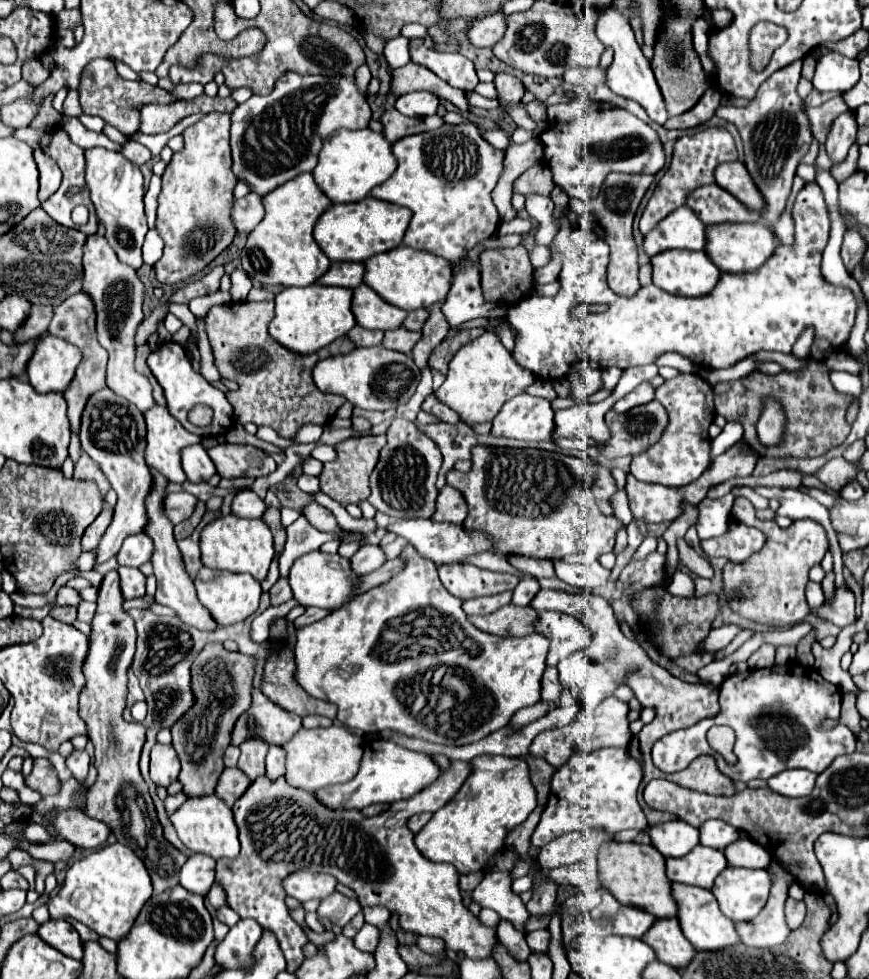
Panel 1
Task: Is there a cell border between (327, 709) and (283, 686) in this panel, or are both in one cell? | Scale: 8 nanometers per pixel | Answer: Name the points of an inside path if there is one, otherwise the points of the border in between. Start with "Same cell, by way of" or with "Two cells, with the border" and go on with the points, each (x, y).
Same cell, by way of (304, 699)

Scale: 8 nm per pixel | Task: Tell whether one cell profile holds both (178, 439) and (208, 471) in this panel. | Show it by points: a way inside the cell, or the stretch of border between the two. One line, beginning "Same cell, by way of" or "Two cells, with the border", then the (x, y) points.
Two cells, with the border (188, 480), (187, 476), (185, 475), (185, 470), (182, 466), (181, 451), (184, 451), (185, 447), (201, 444)

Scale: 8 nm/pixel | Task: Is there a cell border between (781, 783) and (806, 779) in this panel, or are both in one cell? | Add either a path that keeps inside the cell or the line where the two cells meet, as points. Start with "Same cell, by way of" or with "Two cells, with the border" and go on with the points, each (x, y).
Same cell, by way of (795, 779)

